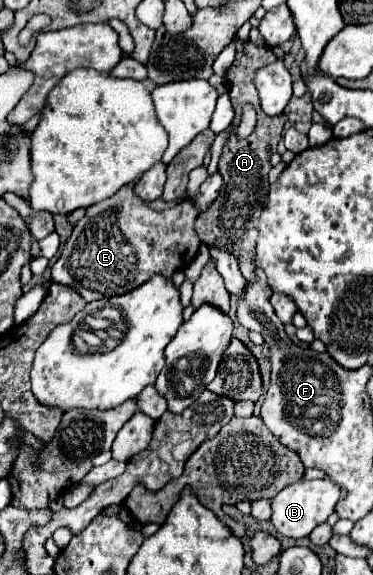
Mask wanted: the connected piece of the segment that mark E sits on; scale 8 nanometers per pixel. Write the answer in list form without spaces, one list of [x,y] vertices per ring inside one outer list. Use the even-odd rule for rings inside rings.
[[[124,186],[112,198],[86,208],[84,218],[78,220],[78,224],[72,230],[72,236],[68,238],[68,244],[64,244],[60,258],[52,266],[52,280],[74,288],[86,302],[92,302],[92,300],[130,292],[140,284],[148,282],[156,274],[162,274],[164,278],[172,278],[176,270],[184,270],[184,266],[192,262],[192,258],[200,248],[200,240],[194,232],[196,216],[198,210],[192,208],[188,200],[168,210],[152,210],[134,194],[132,186]]]

